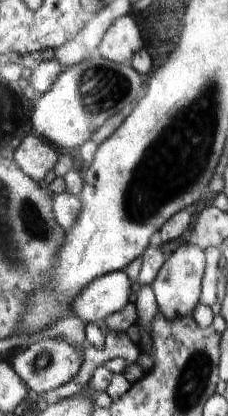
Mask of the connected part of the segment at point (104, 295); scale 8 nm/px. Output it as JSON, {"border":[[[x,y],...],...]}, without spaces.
{"border":[[[115,271],[97,277],[73,303],[73,315],[85,323],[101,323],[129,305],[129,295],[137,287],[125,271]]]}

